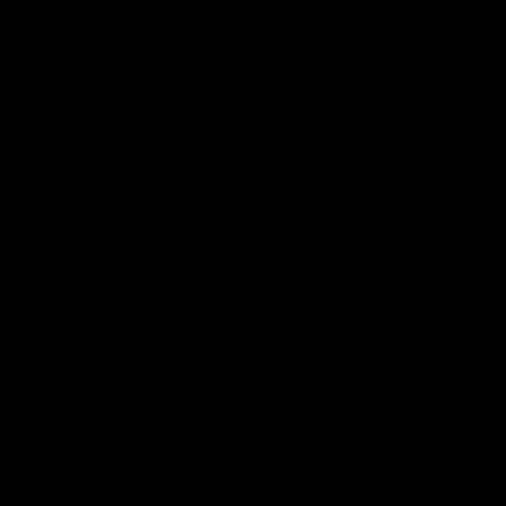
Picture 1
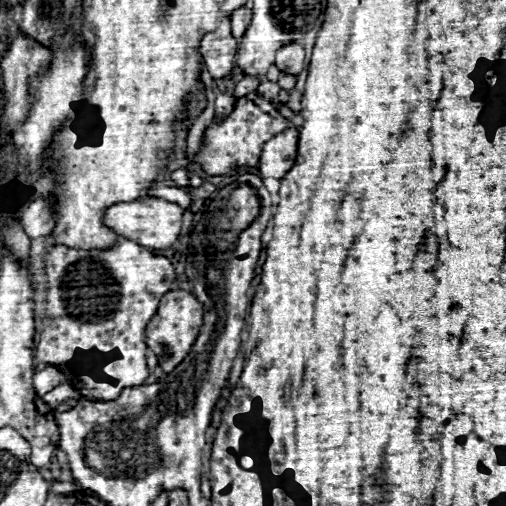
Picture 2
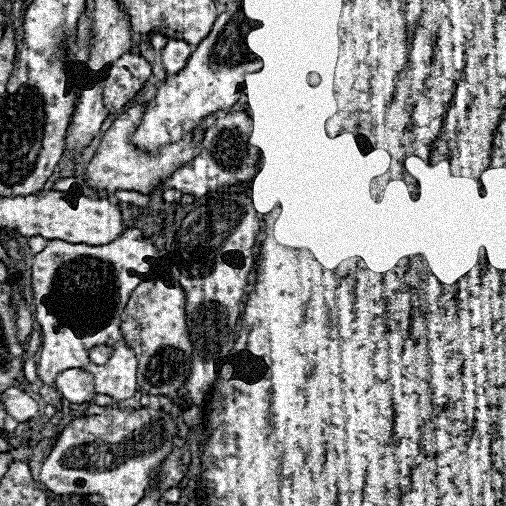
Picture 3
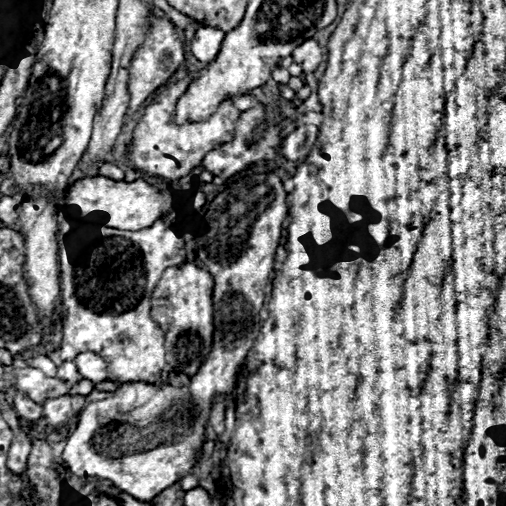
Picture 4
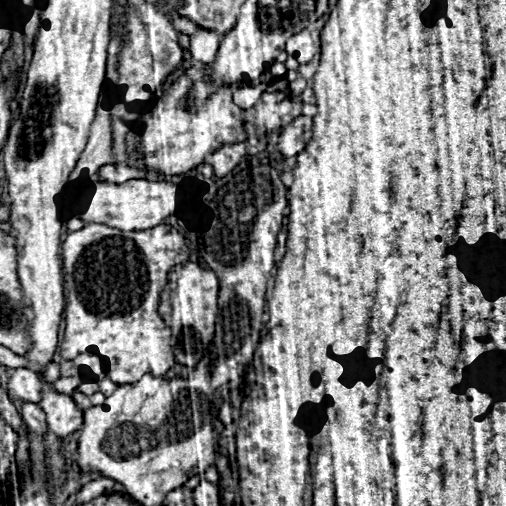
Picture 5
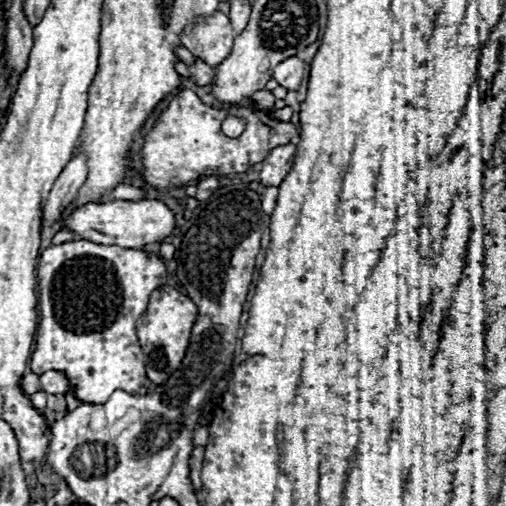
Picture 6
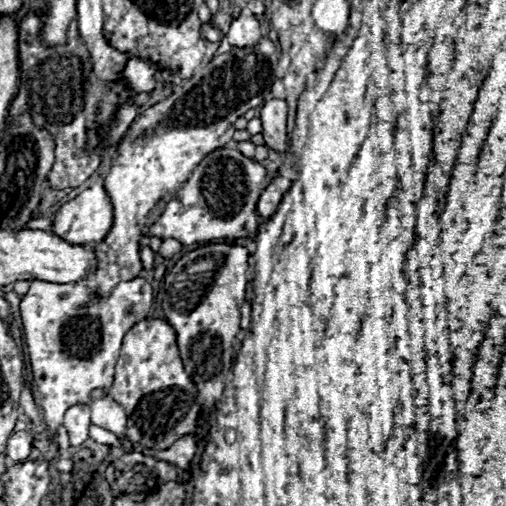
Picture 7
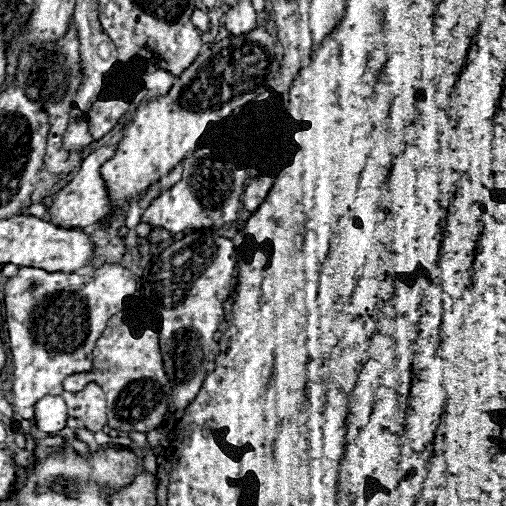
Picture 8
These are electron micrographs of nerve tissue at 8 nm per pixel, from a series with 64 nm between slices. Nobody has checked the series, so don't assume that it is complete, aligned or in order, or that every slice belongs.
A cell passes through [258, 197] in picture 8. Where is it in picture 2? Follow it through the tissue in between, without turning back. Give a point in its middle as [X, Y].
[280, 154]

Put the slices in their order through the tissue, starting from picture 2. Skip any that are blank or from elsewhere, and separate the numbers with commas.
2, 6, 5, 4, 3, 8, 7

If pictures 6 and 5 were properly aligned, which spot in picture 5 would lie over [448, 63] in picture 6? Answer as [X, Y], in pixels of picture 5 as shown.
[458, 23]

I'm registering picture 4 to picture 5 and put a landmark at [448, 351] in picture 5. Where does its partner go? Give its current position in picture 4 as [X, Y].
[445, 360]

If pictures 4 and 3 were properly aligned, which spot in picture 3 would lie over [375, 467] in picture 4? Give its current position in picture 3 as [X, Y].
[352, 480]

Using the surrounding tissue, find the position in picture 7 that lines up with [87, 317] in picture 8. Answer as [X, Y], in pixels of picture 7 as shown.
[106, 329]

